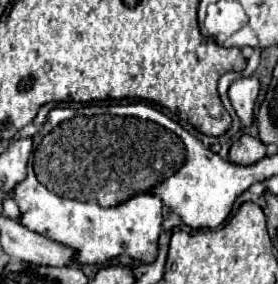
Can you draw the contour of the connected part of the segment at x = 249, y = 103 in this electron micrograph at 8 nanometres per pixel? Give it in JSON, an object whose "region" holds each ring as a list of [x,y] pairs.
{"region":[[[255,74],[249,78],[235,80],[229,88],[229,100],[243,126],[251,126],[253,122],[253,108],[257,94],[259,94],[259,80]]]}

